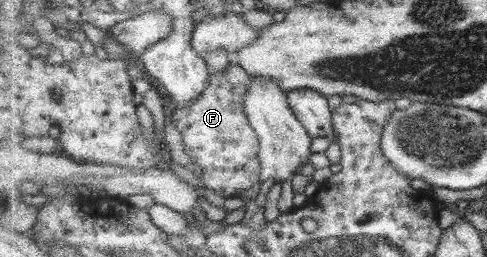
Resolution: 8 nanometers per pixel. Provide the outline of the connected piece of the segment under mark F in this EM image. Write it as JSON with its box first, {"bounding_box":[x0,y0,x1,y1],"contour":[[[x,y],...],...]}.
{"bounding_box":[172,64,262,198],"contour":[[[239,64],[228,66],[223,72],[212,72],[211,82],[203,94],[190,105],[180,106],[172,113],[172,122],[180,131],[184,152],[201,167],[201,181],[208,190],[226,198],[253,194],[261,179],[262,164],[259,156],[260,140],[247,116],[244,98],[250,87],[251,76]]]}

